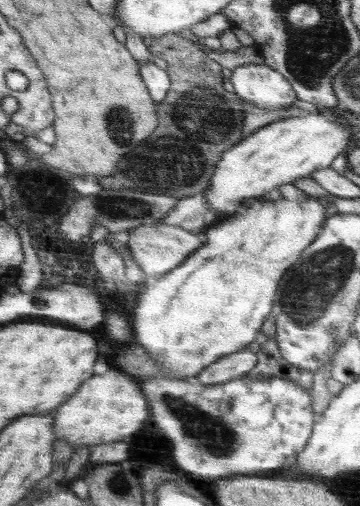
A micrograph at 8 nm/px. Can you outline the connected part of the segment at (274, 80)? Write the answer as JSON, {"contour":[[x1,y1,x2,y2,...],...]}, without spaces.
{"contour":[[246,64,231,71,233,93,244,103,269,111,283,111,298,100,288,80,265,64]]}

